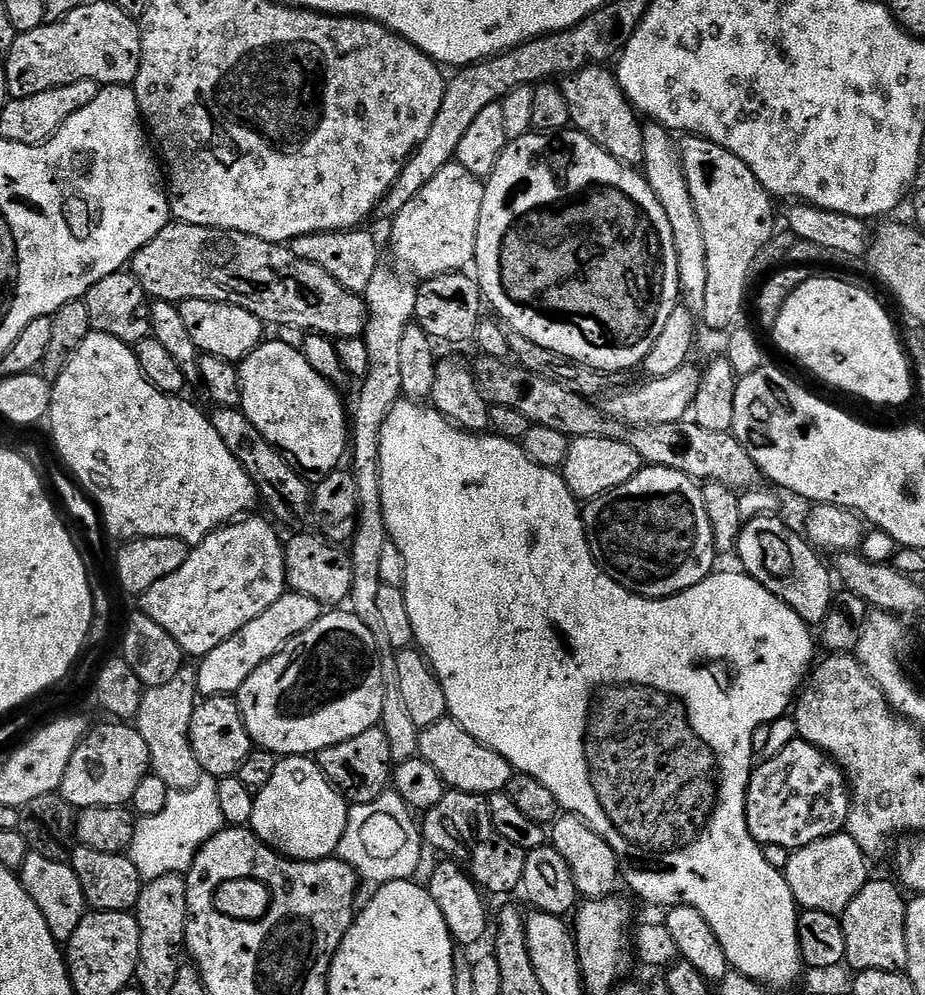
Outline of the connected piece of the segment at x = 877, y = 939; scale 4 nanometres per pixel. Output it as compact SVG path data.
M869 879L868 883L862 886L862 890L858 890L854 902L850 902L850 906L846 906L842 914L846 934L844 959L847 967L853 968L853 973L859 974L866 970L904 972L907 969L906 914L908 906L905 893L895 883L893 884L888 880Z

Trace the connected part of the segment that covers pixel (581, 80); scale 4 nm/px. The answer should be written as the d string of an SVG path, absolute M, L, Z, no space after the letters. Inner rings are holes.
M604 66L583 68L575 76L565 79L562 87L566 106L570 106L571 127L586 134L618 162L639 169L644 163L645 125L640 124L641 117L621 90L615 75Z

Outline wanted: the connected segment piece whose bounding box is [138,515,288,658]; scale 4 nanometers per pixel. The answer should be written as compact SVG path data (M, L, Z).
M251 516L229 522L217 528L215 532L211 532L203 542L195 545L189 551L186 562L182 562L182 566L178 566L178 570L174 570L174 574L162 578L162 582L154 582L154 586L150 586L150 590L146 590L143 596L139 597L138 604L143 612L150 618L154 618L154 622L158 622L158 626L162 626L162 630L166 630L166 634L170 634L170 638L174 638L174 642L178 642L180 649L189 657L203 658L206 654L210 654L210 650L214 650L214 646L222 646L222 642L226 642L226 638L238 634L238 630L242 630L242 626L246 626L246 622L250 622L250 618L258 618L258 614L262 614L262 610L266 610L266 606L274 606L274 602L278 602L278 598L284 596L288 575L284 565L284 544L282 539L280 540L279 534L272 529L273 521L271 519L268 519L268 521L263 520L260 516Z

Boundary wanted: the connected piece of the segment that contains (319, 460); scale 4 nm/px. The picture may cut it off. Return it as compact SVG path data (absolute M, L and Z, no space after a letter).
M271 338L239 361L238 367L241 407L258 434L305 473L337 471L340 459L345 459L350 448L350 412L344 409L343 398L332 389L333 381L319 376L297 345L295 348L284 340Z

